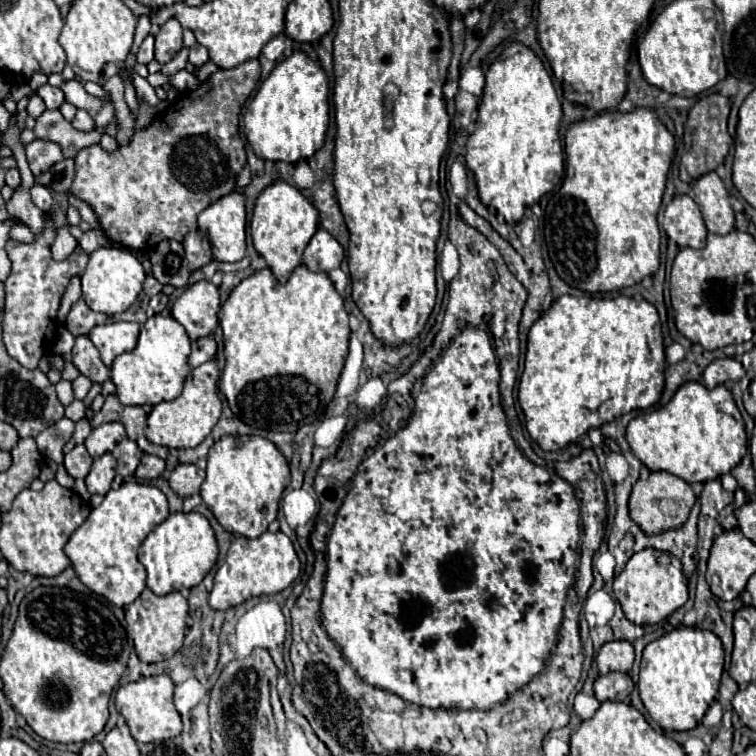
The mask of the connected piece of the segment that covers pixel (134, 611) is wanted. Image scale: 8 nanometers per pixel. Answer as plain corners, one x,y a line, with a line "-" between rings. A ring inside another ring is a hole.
145,589
131,605
125,607
125,619
129,625
129,635
133,637
135,651
143,663
157,663
171,659
183,645
185,629
187,629
187,599
179,593
167,593
163,597
155,595
151,589

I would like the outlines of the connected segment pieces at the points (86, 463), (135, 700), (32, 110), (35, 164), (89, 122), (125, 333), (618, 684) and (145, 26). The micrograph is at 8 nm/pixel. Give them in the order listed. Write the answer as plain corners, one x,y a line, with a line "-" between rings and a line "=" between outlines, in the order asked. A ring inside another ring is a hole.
77,445
71,453
65,455
65,469
73,479
77,479
77,477
83,479
83,477
87,477
89,469
91,469
91,461
93,459
87,453
85,445
=
153,675
153,677
141,677
139,681
121,685
115,695
115,707
125,717
131,735
139,743
155,743
155,741
167,741
171,737
177,737
183,729
179,711
173,705
173,681
169,675
=
33,95
29,98
27,110
29,114
36,119
42,113
42,111
46,110
46,106
38,95
=
35,139
27,145
27,163
29,163
33,175
47,171
57,161
63,161
63,153
57,143
=
83,109
77,111
77,115
75,115
75,119
71,121
71,125
73,125
75,129
79,129
79,131
91,131
91,129
95,127
91,115
89,115
87,111
83,111
=
115,321
107,325
97,325
89,333
91,341
101,353
101,359
107,367
111,367
113,359
125,351
133,351
139,337
139,325
127,321
=
607,673
599,675
595,681
595,697
603,701
625,701
633,691
633,681
627,673
=
142,15
138,18
138,24
135,30
135,35
134,35
134,42
131,47
131,53
136,54
139,45
143,42
145,37
150,34
151,31
151,22
150,19
147,15

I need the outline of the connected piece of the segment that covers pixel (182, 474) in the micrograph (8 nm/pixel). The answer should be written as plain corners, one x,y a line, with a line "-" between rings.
181,463
173,469
169,477
169,485
181,497
189,497
189,495
199,493
203,479
205,479
205,471
201,467
191,465
191,463

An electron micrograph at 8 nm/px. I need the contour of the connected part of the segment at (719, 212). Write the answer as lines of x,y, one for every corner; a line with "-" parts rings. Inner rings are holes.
715,171
693,181
693,199
699,205
709,233
725,235
735,227
735,215
729,203
729,193

